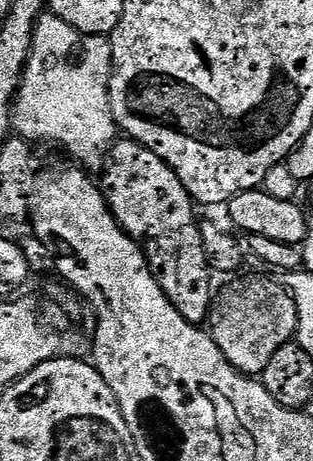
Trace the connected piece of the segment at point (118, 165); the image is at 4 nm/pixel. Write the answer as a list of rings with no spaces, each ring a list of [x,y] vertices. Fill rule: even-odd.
[[[120,138],[108,149],[108,158],[99,173],[98,183],[112,217],[120,223],[121,230],[144,251],[150,270],[158,286],[162,286],[162,294],[166,294],[170,306],[174,306],[174,310],[178,310],[178,314],[182,314],[186,322],[203,325],[209,319],[212,309],[214,273],[206,262],[206,250],[202,250],[200,224],[192,213],[192,195],[188,193],[186,186],[182,186],[178,174],[174,174],[169,164],[162,162],[162,158],[158,158],[158,154],[154,154],[154,150],[150,150],[146,145],[131,138]]]

